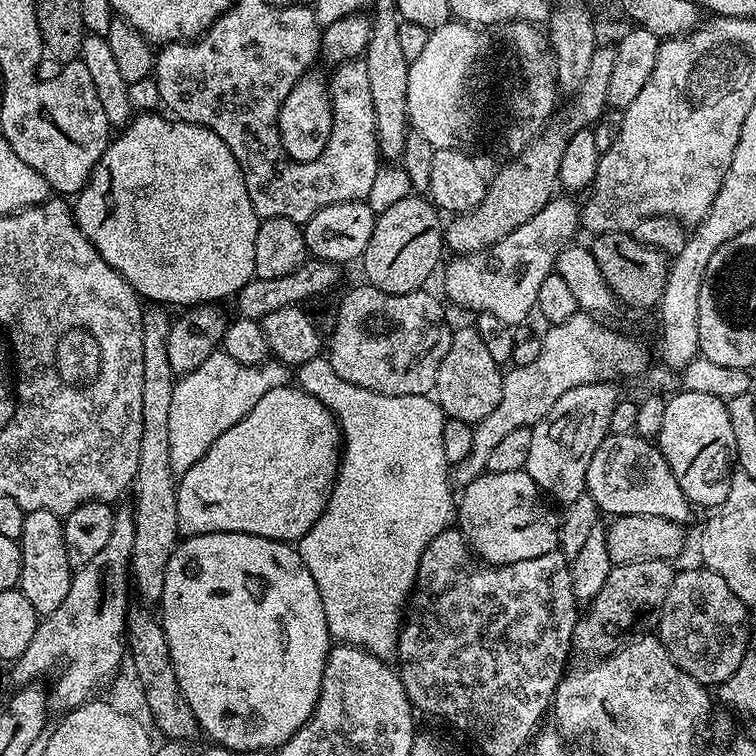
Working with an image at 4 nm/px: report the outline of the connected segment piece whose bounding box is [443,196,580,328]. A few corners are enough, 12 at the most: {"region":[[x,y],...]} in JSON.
{"region":[[555,196],[443,269],[456,304],[513,328],[580,230]]}

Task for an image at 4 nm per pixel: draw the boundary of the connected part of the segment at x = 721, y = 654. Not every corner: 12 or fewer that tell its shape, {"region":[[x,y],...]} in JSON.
{"region":[[677,571],[660,641],[719,686],[748,649],[748,609],[726,578]]}

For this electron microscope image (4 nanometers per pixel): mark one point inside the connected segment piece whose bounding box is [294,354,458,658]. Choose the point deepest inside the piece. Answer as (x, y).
(391, 498)

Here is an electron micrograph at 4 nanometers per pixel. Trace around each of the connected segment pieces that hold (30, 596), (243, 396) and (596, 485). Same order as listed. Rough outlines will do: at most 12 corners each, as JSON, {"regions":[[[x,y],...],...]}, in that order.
{"regions":[[[24,512],[19,590],[43,618],[62,606],[74,569],[64,521]],[[217,350],[173,386],[170,466],[182,474],[289,365]],[[612,432],[585,486],[612,518],[684,526],[694,505],[659,447]]]}

